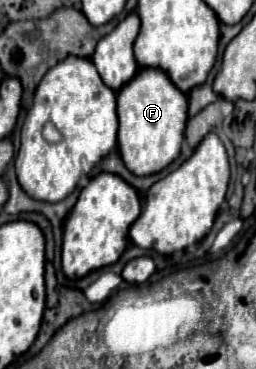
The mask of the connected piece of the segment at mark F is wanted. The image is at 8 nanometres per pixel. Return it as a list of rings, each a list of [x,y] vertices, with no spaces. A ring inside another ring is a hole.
[[[140,69],[138,75],[116,93],[118,97],[118,151],[134,175],[152,175],[168,167],[178,155],[184,141],[188,119],[188,99],[176,89],[160,69]]]

